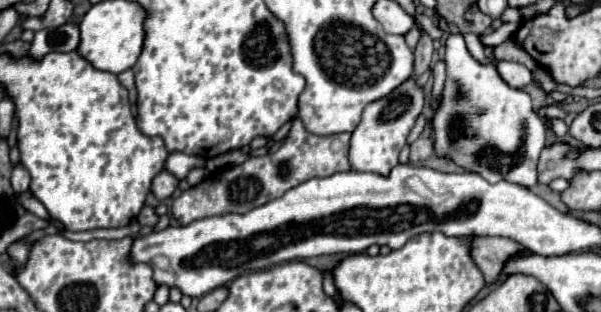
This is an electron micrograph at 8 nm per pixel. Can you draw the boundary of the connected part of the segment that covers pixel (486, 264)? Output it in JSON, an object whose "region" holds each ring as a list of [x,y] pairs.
{"region":[[[479,238],[477,244],[473,246],[473,258],[477,260],[481,272],[485,274],[487,284],[495,284],[501,278],[507,260],[517,254],[531,252],[511,238]]]}

